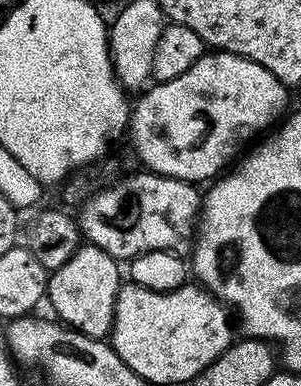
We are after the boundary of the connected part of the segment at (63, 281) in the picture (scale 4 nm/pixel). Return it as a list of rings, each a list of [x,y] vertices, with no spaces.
[[[80,243],[73,258],[69,258],[65,266],[54,269],[48,275],[46,303],[51,303],[52,310],[56,312],[54,315],[66,327],[94,340],[110,337],[115,303],[121,287],[119,268],[120,261],[105,254],[105,250],[101,250],[96,244]]]

